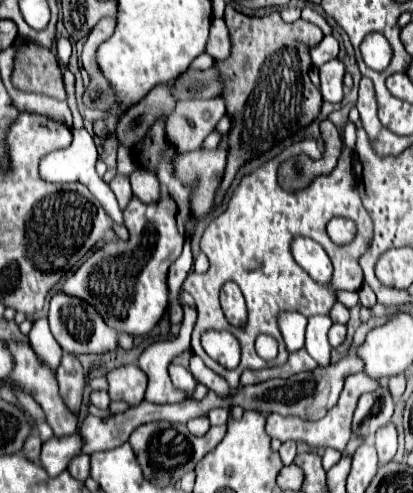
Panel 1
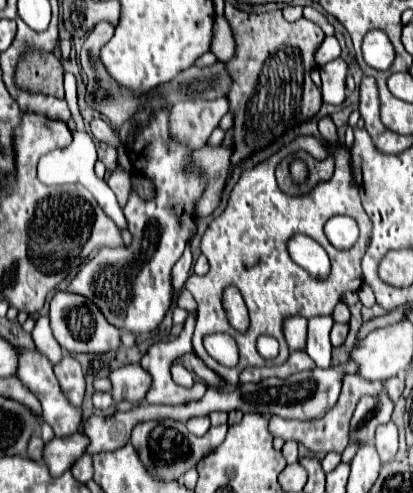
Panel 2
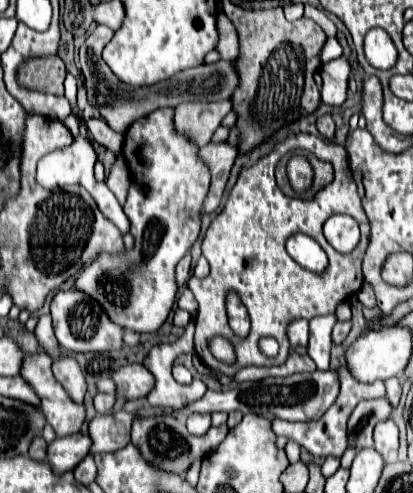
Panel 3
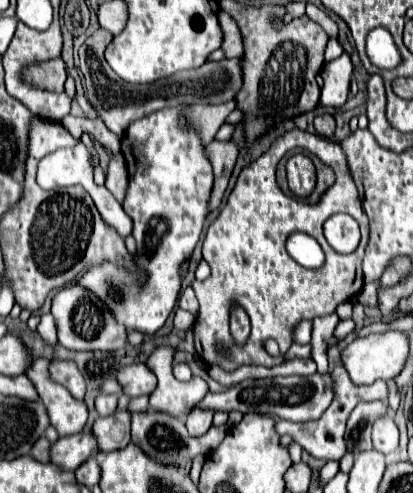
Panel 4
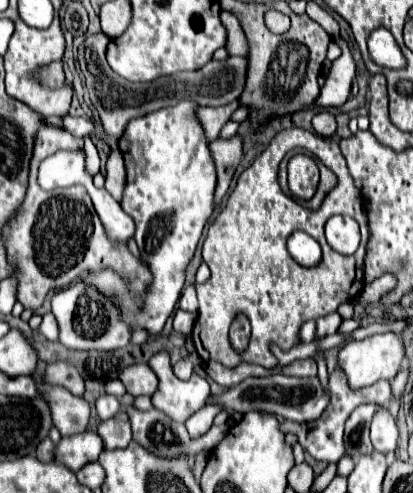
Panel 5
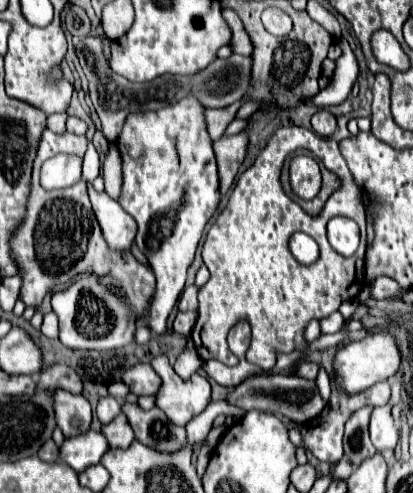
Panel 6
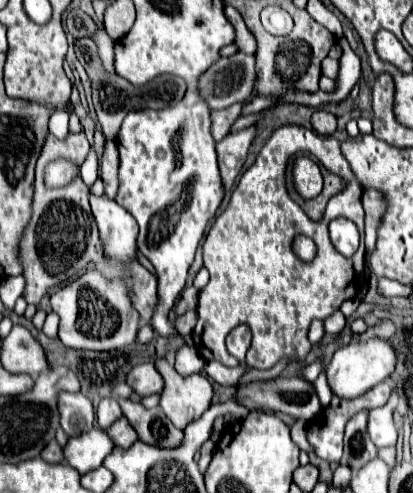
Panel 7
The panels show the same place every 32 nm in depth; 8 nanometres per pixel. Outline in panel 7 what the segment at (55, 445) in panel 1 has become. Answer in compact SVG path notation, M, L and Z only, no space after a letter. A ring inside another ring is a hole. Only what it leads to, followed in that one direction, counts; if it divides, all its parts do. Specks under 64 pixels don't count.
M92 430L76 438L68 438L64 450L64 460L76 468L80 474L102 466L104 458L114 450L112 440L104 430Z

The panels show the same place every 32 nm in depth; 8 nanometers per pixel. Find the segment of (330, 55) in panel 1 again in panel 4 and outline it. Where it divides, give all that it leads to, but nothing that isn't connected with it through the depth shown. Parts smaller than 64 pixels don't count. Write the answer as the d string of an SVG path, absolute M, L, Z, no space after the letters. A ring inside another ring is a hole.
M330 38L328 44L326 44L326 50L324 50L324 60L330 62L330 60L338 58L342 52L344 52L344 50L342 50L342 46L338 44L338 40L336 40L336 38Z

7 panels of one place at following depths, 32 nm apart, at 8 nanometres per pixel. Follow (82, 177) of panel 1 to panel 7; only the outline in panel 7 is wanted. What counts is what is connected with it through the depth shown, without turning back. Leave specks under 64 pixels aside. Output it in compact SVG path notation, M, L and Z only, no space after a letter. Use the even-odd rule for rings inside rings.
M64 158L48 162L44 168L44 184L48 186L64 186L76 176L78 176L78 164Z

